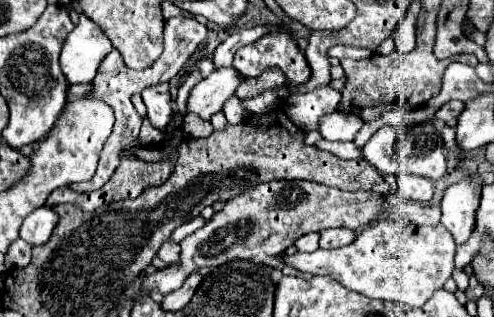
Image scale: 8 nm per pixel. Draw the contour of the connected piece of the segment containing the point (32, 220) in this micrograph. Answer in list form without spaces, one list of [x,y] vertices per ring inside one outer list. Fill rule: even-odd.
[[[42,205],[24,219],[20,227],[20,239],[24,239],[30,245],[44,245],[50,239],[56,225],[58,225],[56,211],[48,205]]]

